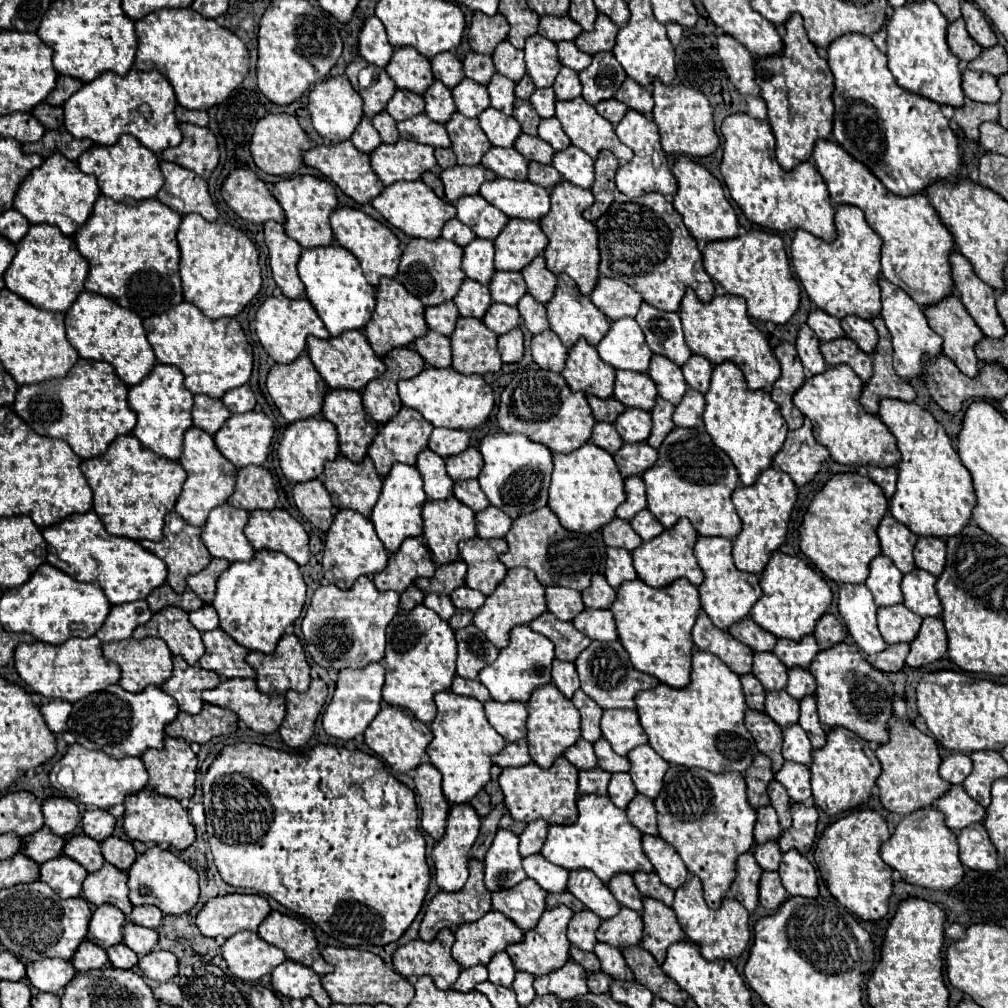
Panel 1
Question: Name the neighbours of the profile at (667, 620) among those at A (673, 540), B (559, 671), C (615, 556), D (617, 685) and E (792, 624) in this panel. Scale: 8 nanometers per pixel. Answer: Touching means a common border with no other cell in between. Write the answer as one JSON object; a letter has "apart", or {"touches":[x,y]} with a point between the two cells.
{"A":{"touches":[667,585]},"B":"apart","C":{"touches":[626,582]},"D":{"touches":[634,666]},"E":"apart"}

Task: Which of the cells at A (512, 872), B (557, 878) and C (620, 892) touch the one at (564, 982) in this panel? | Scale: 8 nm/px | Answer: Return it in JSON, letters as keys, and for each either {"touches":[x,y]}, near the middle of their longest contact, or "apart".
{"A":"apart","B":"apart","C":"apart"}

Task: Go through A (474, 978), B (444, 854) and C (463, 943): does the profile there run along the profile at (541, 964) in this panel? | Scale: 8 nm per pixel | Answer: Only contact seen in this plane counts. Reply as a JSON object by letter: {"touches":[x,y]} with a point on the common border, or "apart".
{"A":"apart","B":"apart","C":{"touches":[516,943]}}

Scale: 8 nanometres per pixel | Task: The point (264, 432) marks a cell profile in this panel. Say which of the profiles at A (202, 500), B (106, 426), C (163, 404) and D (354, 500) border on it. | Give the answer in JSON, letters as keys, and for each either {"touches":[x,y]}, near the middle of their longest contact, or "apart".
{"A":{"touches":[222,453]},"B":"apart","C":"apart","D":"apart"}

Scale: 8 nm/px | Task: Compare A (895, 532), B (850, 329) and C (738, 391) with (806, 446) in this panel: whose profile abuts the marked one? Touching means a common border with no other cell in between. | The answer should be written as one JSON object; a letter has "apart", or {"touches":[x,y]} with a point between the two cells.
{"A":"apart","B":"apart","C":{"touches":[780,448]}}

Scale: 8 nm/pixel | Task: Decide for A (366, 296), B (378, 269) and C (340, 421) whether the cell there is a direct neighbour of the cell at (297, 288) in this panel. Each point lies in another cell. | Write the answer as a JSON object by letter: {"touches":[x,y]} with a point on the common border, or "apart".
{"A":{"touches":[299,275]},"B":"apart","C":"apart"}

